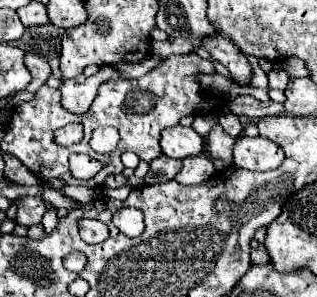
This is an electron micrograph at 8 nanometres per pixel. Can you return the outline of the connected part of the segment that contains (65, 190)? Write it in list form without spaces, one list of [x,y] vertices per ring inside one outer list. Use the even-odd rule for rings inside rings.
[[[62,187],[58,189],[62,195],[68,195],[68,197],[74,197],[76,201],[80,203],[90,203],[92,199],[98,199],[100,193],[96,193],[96,189],[90,189],[90,187]]]

